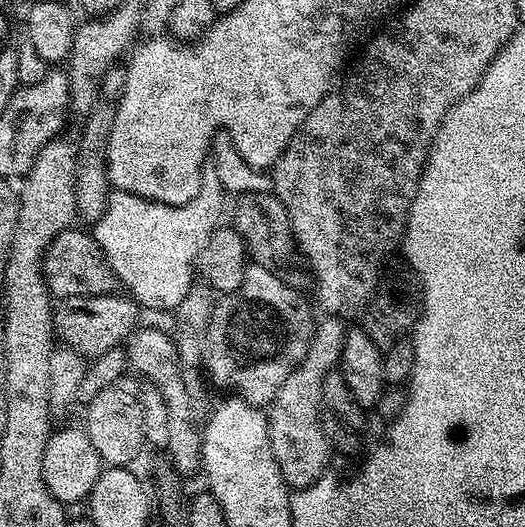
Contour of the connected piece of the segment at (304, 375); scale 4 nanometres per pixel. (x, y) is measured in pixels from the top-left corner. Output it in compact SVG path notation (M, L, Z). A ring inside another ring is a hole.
M325 315L322 318L318 325L316 322L312 326L307 355L299 363L299 367L295 367L295 371L291 371L291 375L287 375L287 379L280 385L279 391L275 391L275 399L267 407L271 451L275 455L275 463L279 463L279 475L283 475L286 485L293 491L305 489L316 483L319 478L326 476L328 469L325 468L329 465L331 437L329 433L325 434L325 429L321 426L321 413L323 417L321 388L323 387L323 379L327 379L327 375L334 372L341 364L343 339L347 332L347 325L342 318L332 315Z

